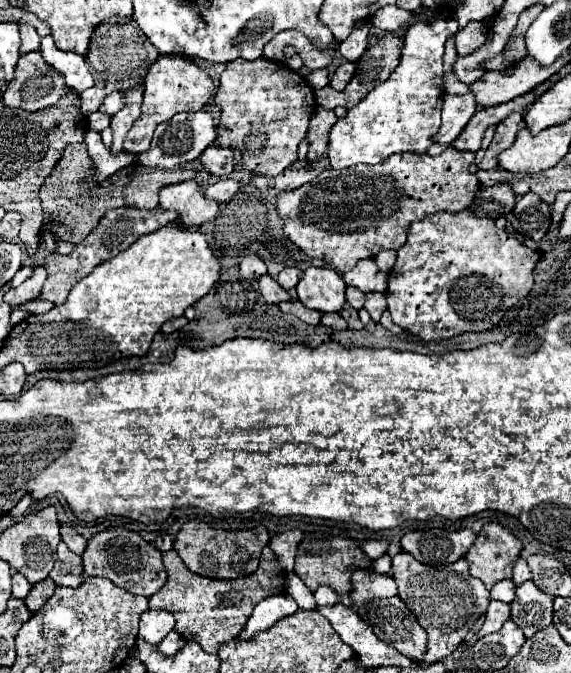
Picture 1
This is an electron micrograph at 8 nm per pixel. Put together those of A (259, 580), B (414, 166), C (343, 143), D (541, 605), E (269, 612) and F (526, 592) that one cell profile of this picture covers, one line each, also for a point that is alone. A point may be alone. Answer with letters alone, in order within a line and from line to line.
A
B
C
D F
E

